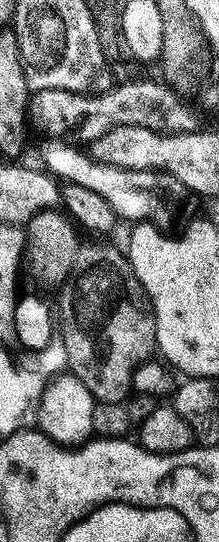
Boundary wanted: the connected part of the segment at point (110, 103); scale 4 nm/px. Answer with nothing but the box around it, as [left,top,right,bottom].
[29,82,139,142]

